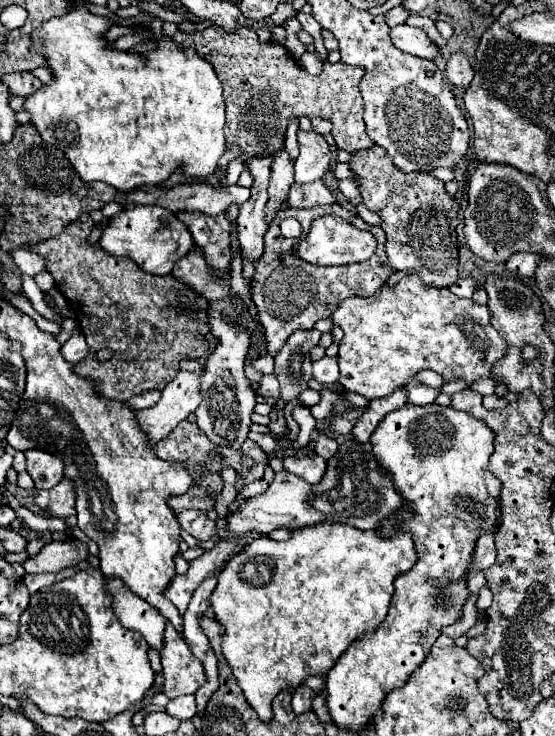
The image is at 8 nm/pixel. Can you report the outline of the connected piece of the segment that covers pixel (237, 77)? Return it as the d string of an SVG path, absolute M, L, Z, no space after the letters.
M209 26L197 32L177 32L173 36L173 40L179 44L179 48L187 50L193 48L203 60L207 60L215 72L217 78L223 84L223 98L225 98L225 112L227 112L227 122L225 122L225 142L227 148L229 146L237 146L241 150L239 154L239 162L247 164L249 160L257 158L257 156L277 156L283 148L285 148L285 132L287 126L293 118L325 118L331 121L333 125L332 135L336 142L337 148L345 150L345 152L359 152L359 150L367 150L373 146L373 140L367 136L365 132L365 122L363 122L363 102L359 96L359 80L363 76L361 68L353 68L347 66L343 62L325 62L323 70L319 76L311 76L309 72L305 72L305 68L291 56L291 52L277 44L277 42L261 42L255 34L253 28L239 28L231 34L227 32L219 32L219 28Z

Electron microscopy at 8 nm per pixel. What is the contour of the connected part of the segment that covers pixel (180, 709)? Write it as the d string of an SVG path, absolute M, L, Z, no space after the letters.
M181 696L181 698L169 700L167 712L169 712L173 718L179 718L179 720L189 720L189 718L193 718L195 712L197 712L197 708L195 708L195 696Z

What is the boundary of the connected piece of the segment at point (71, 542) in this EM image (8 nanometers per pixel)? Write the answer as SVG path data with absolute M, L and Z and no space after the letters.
M67 538L63 542L49 542L41 548L35 558L27 558L23 568L27 574L41 574L41 572L59 572L67 566L79 566L87 562L89 548L85 542L77 538Z

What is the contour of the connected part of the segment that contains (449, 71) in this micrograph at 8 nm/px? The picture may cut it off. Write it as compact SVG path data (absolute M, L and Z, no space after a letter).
M465 52L451 54L451 58L447 60L447 66L445 66L445 76L453 86L459 86L459 88L465 88L473 80L473 70L471 70L471 64L469 64Z

